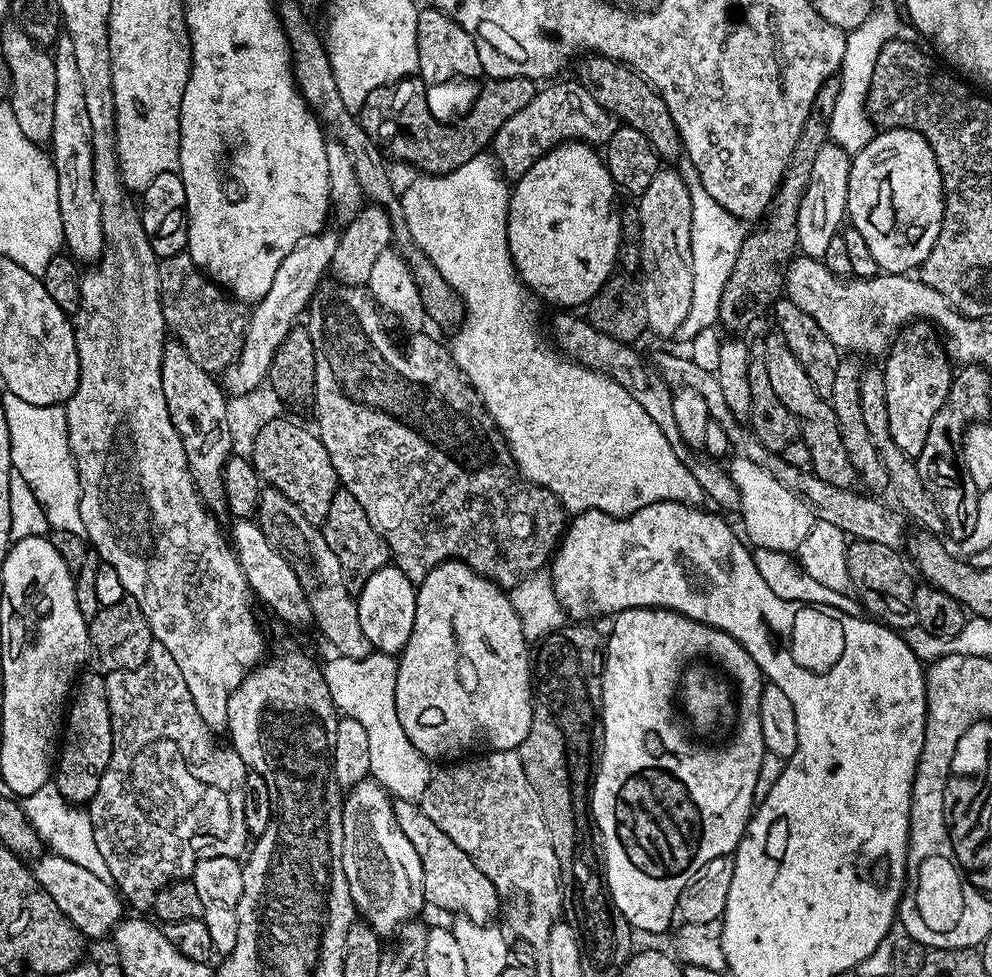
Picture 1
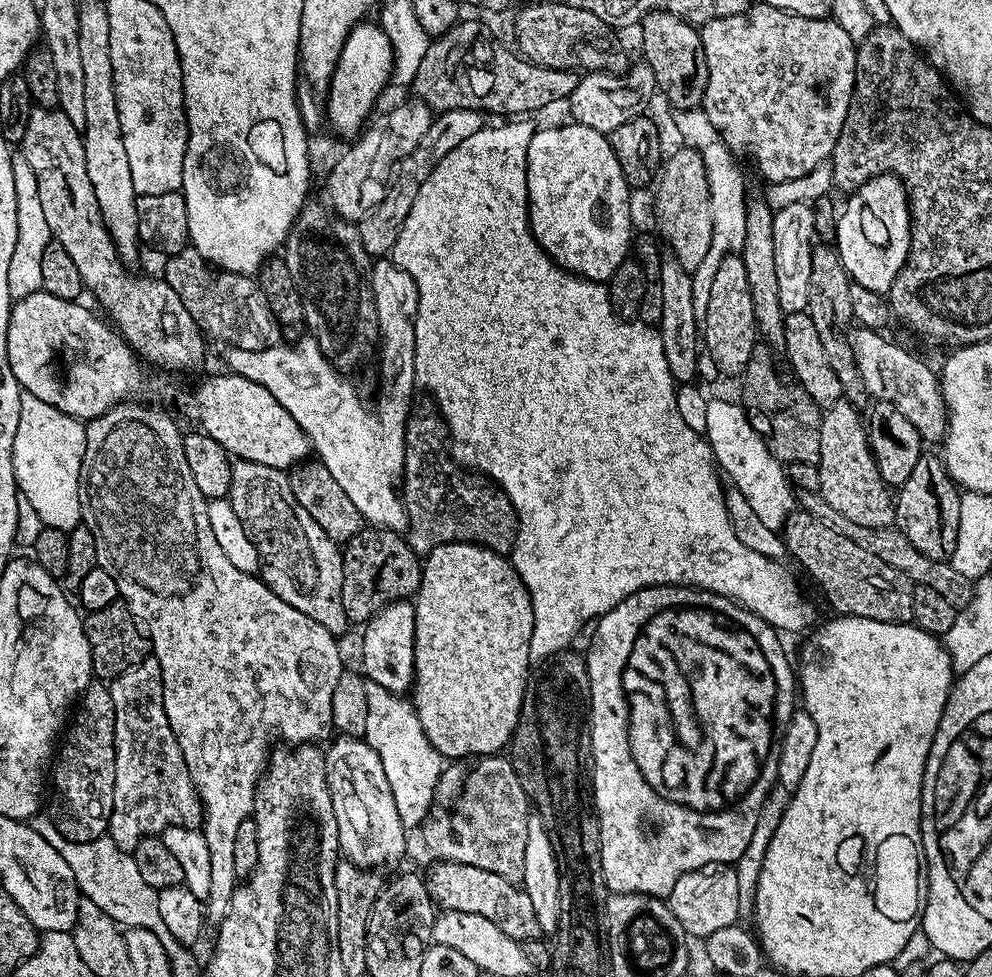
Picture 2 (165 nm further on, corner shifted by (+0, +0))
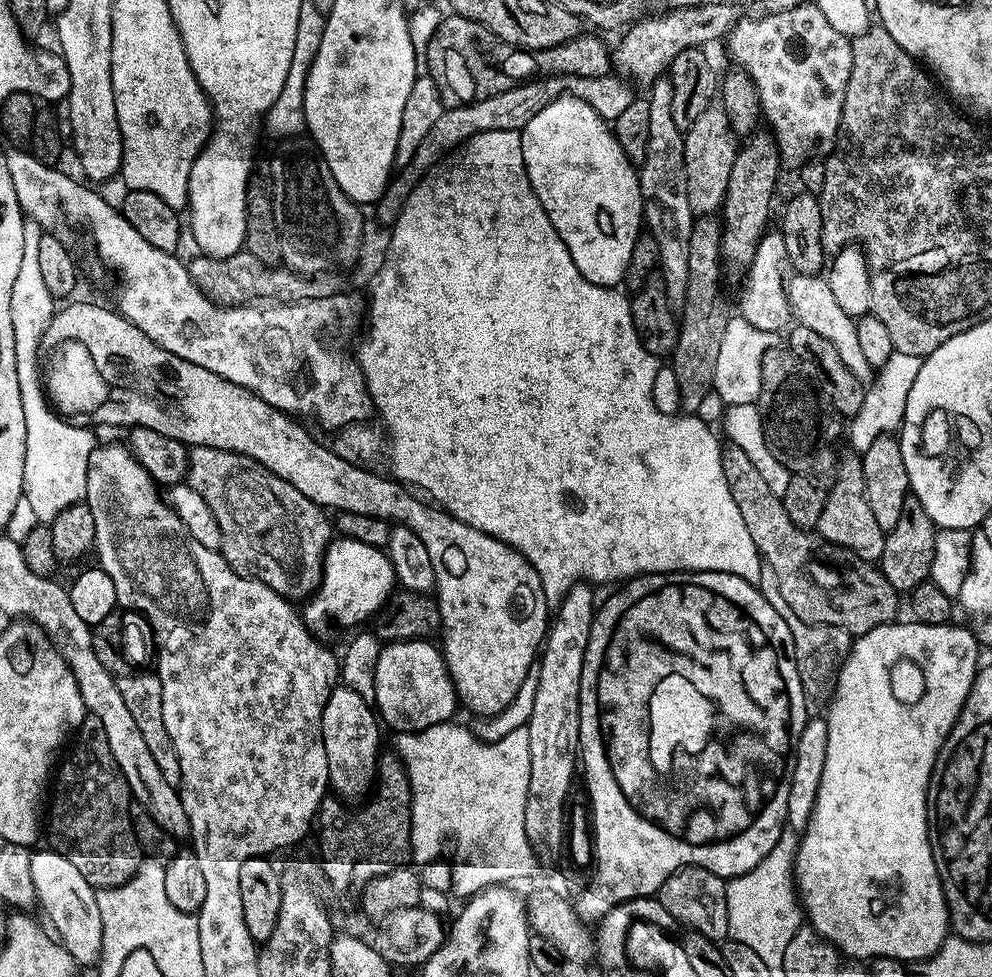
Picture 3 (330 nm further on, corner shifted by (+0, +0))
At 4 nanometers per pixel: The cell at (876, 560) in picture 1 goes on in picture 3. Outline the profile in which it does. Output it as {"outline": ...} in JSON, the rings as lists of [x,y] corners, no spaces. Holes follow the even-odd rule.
{"outline":[[[725,443],[721,454],[723,473],[734,502],[738,502],[742,524],[750,530],[754,546],[778,577],[778,586],[782,586],[790,610],[794,610],[802,622],[842,626],[842,630],[858,637],[897,619],[901,597],[873,561],[858,558],[858,554],[828,543],[815,531],[795,525],[784,509],[781,497],[766,486],[762,474],[740,446]]]}

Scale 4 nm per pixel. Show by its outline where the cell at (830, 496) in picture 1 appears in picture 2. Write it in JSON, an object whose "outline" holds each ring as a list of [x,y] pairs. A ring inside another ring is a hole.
{"outline":[[[801,490],[797,493],[797,503],[799,507],[812,517],[824,520],[833,527],[847,534],[852,541],[861,546],[862,550],[868,550],[875,557],[881,558],[887,565],[894,566],[895,569],[902,570],[915,585],[924,585],[932,588],[935,592],[941,594],[947,602],[957,608],[964,607],[969,604],[972,599],[973,583],[967,578],[959,574],[958,570],[954,570],[949,561],[932,560],[926,558],[922,553],[912,546],[909,539],[903,535],[897,528],[866,528],[858,527],[854,523],[850,523],[842,517],[822,496],[819,491],[812,492]]]}

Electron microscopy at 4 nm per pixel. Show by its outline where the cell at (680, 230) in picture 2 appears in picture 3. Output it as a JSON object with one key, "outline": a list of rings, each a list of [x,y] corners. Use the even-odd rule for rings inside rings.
{"outline":[[[720,106],[707,108],[698,114],[694,126],[684,132],[686,186],[690,194],[690,210],[697,217],[715,213],[723,205],[726,186],[730,182],[730,166],[734,166],[737,147],[737,133],[732,131],[728,115]]]}

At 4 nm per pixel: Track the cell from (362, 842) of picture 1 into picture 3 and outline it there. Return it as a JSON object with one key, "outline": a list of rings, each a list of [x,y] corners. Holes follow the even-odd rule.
{"outline":[[[343,686],[333,687],[322,710],[322,738],[326,746],[328,783],[337,797],[356,802],[369,795],[378,771],[378,757],[382,752],[380,728],[382,724],[372,704],[362,702],[354,690]]]}

